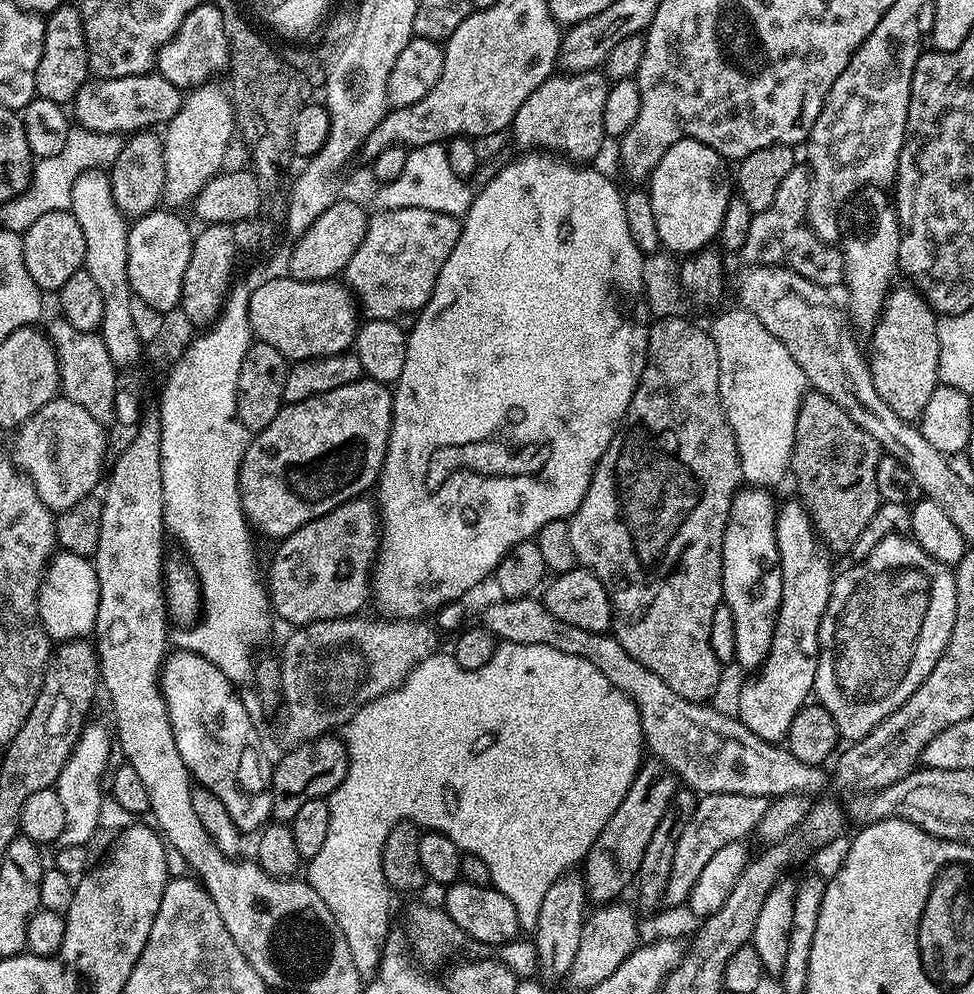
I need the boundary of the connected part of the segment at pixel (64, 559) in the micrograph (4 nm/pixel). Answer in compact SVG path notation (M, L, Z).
M57 551L48 561L40 581L40 594L36 605L40 611L40 623L53 641L83 640L93 635L98 614L98 578L96 565L89 557Z

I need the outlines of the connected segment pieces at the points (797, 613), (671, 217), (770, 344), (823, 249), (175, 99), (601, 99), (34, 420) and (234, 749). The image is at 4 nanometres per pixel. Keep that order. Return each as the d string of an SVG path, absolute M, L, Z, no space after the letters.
M793 498L789 504L781 503L776 514L776 545L780 555L782 570L782 602L780 613L776 619L774 642L770 642L770 654L766 654L764 663L760 665L753 680L748 680L740 688L740 697L736 700L735 715L758 738L780 742L785 739L790 730L790 722L794 722L794 714L809 703L816 686L816 671L818 670L818 654L820 639L818 630L822 622L822 614L826 614L826 606L830 602L834 571L828 561L829 549L821 543L817 532L812 526L812 520L799 499Z
M679 140L674 142L674 146L670 146L670 150L666 150L666 154L662 154L662 162L658 162L658 166L652 171L646 191L654 210L654 222L658 225L661 245L677 252L680 258L688 258L709 247L719 237L726 206L734 195L734 184L730 179L729 165L723 156L697 140Z
M724 312L710 325L710 331L714 346L718 350L720 405L724 407L730 430L734 430L744 480L757 488L775 489L775 484L790 472L798 410L809 387L806 374L802 366L794 362L794 358L786 347L782 346L782 342L770 334L750 312Z
M798 166L786 174L785 180L778 186L778 194L774 194L774 202L766 206L766 210L755 213L750 222L750 234L746 238L742 256L748 260L749 265L772 265L774 267L789 268L808 278L810 282L818 286L834 287L844 283L844 254L836 244L822 242L812 233L812 227L808 224L808 199L810 198L810 186L812 185L812 173L807 167Z
M153 70L126 78L93 79L78 90L70 108L76 111L75 123L88 131L131 134L167 126L178 114L181 103L181 89L166 82L166 78Z
M603 71L570 72L549 76L522 106L512 119L510 133L524 150L543 150L559 154L573 162L592 162L606 143L602 126L602 106L606 106L606 94L610 81Z
M67 398L46 402L42 410L15 429L14 436L16 441L12 444L11 455L16 467L31 480L34 490L38 490L38 498L42 498L53 513L65 512L74 502L97 491L96 483L99 480L101 483L105 471L106 432L78 406L78 402L70 402Z
M179 650L173 651L165 659L160 670L160 688L164 691L164 701L168 707L170 714L170 724L174 730L174 742L178 742L178 754L182 754L182 762L186 762L188 767L188 775L199 787L210 790L210 794L214 794L214 798L218 798L222 802L222 806L226 806L226 810L230 810L230 818L234 818L234 824L238 826L241 834L259 833L260 829L265 824L272 820L272 769L273 761L268 761L268 752L264 749L264 740L260 737L260 732L256 729L256 724L252 721L252 716L248 713L246 705L240 701L237 685L226 678L226 674L222 674L222 670L218 670L218 666L214 666L214 662L210 662L206 658L202 658L197 652L182 652Z

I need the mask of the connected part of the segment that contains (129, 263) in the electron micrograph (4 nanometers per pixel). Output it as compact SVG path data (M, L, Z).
M157 210L131 221L128 229L126 270L128 271L128 281L132 287L132 294L135 299L146 302L146 306L154 306L154 310L165 314L171 313L171 308L173 310L179 309L180 295L182 294L182 278L186 274L186 266L190 262L193 235L193 229L188 229L187 222L180 217L180 214L172 210Z

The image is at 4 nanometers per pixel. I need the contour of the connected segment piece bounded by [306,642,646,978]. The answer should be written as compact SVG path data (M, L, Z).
M507 642L501 643L496 649L494 658L490 658L490 662L486 662L486 666L482 666L478 670L466 670L462 666L458 666L456 659L447 651L437 650L433 652L431 656L427 656L425 660L418 662L418 666L414 666L414 670L410 670L410 674L397 688L391 688L386 694L374 698L366 706L359 708L351 716L346 727L343 729L342 739L348 746L346 778L342 782L342 786L338 786L338 790L334 790L326 797L328 809L330 810L330 831L326 833L326 842L322 845L322 850L318 850L318 854L314 854L314 858L307 861L306 872L308 868L308 873L306 873L306 879L310 887L318 894L318 898L322 898L322 902L326 902L330 914L334 914L334 922L338 922L338 926L342 926L342 934L346 934L346 942L350 945L350 954L354 957L354 964L358 966L358 974L361 978L371 978L376 975L378 966L384 957L384 948L388 945L390 939L388 923L392 920L392 908L384 901L386 885L384 877L380 874L380 845L386 842L386 834L390 834L390 830L394 830L394 826L400 820L411 820L417 826L430 826L431 831L446 834L446 838L450 838L450 842L454 842L460 847L461 853L469 852L478 858L482 858L482 862L486 862L486 866L490 869L491 887L498 889L502 894L506 894L506 898L510 898L510 902L514 902L514 911L518 914L518 922L520 923L521 929L527 930L528 928L528 930L532 930L536 927L536 915L542 906L542 898L546 898L546 890L550 890L550 886L554 886L556 879L563 876L565 872L575 869L583 861L584 857L587 856L590 846L596 841L598 834L602 834L606 822L610 822L614 810L618 810L618 806L622 806L622 798L626 798L626 790L630 790L634 778L638 775L642 767L642 761L645 759L643 756L646 756L644 731L642 730L642 722L636 709L636 703L622 690L618 690L618 686L614 686L614 682L610 682L610 678L606 678L606 674L602 674L602 670L598 670L598 666L586 662L586 658L582 658L581 656L562 654L562 650L554 650L541 644L510 644Z

